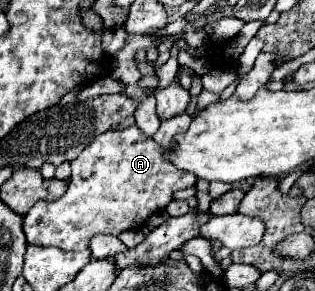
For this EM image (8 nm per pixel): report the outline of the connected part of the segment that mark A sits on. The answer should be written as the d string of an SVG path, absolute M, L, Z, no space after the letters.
M136 125L128 129L120 129L120 131L108 131L96 137L96 141L92 141L92 145L88 145L78 155L76 161L72 161L72 175L70 175L66 193L60 199L50 203L38 201L24 215L22 229L24 229L26 241L32 245L58 247L62 251L82 251L82 249L88 249L88 241L96 233L120 235L120 231L142 227L152 213L162 211L172 201L174 191L194 187L194 185L196 185L196 177L192 177L192 173L178 171L162 155L162 147L154 139L144 137Z

